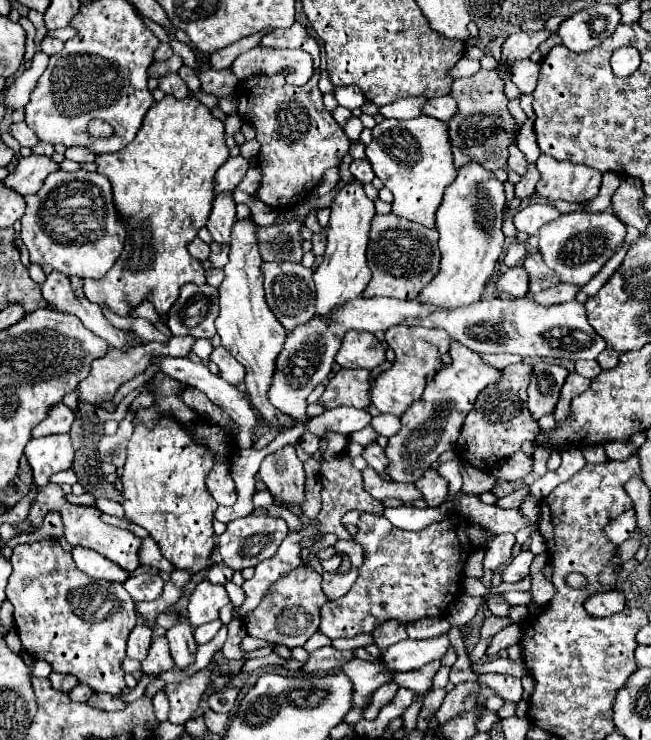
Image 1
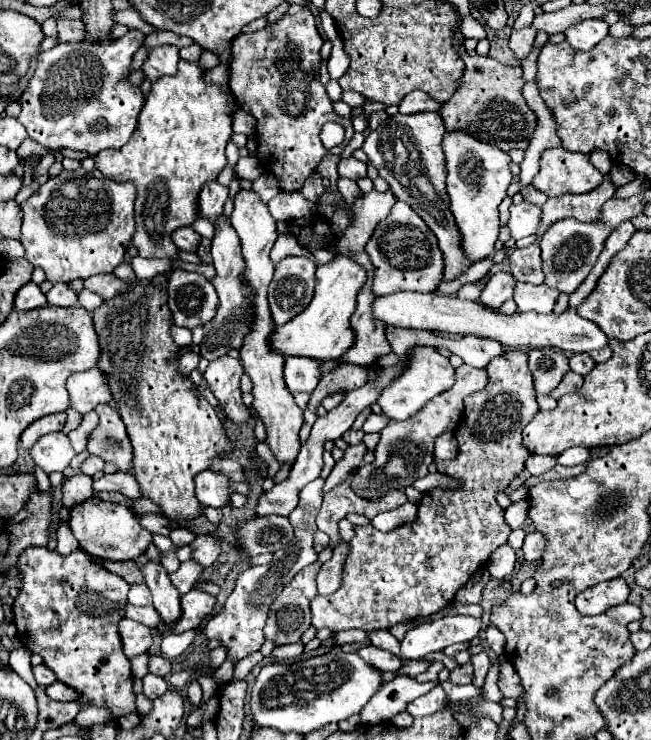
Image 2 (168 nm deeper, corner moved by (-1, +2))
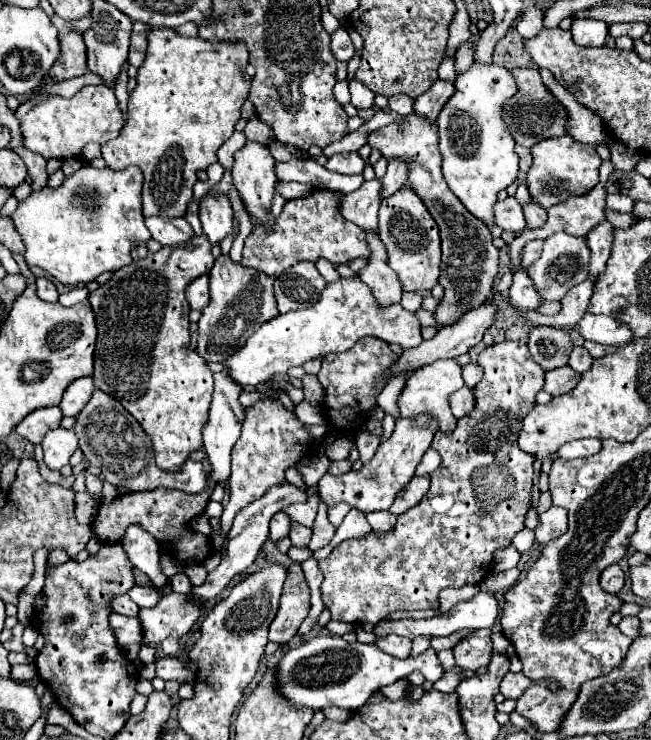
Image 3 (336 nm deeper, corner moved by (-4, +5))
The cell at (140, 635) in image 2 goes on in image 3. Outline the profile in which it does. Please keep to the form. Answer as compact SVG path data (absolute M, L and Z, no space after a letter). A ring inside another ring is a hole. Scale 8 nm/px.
M112 614L110 616L110 626L114 630L114 636L118 640L118 644L122 648L130 646L130 644L142 644L144 636L142 636L142 626L138 618L128 618L128 616L120 616L120 614Z

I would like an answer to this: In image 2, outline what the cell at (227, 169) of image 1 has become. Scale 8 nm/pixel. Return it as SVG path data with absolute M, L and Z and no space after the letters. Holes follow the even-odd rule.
M211 181L207 185L203 185L201 189L201 197L197 199L197 211L201 217L205 217L207 221L217 221L217 217L221 217L223 213L223 205L229 197L229 189L219 185L217 181Z

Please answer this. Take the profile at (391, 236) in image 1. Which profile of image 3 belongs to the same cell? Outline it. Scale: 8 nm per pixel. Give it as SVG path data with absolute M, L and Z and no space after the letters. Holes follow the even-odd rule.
M404 188L392 198L384 200L380 206L380 240L388 250L388 264L398 274L404 292L424 292L432 290L438 284L440 276L440 236L438 226L428 214L424 202L410 190Z

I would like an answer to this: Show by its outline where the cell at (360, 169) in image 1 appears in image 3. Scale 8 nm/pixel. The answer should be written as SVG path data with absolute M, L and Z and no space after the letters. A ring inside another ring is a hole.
M344 152L344 154L336 154L332 158L328 158L326 168L338 174L362 174L366 162L362 160L362 156L358 152Z

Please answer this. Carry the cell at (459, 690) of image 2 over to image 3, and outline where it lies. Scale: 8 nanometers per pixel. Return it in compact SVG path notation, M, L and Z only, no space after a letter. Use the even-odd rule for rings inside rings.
M322 634L282 656L282 660L276 664L276 688L278 694L294 710L324 710L330 706L338 706L354 712L362 708L374 692L400 678L406 678L412 670L420 670L430 682L436 682L444 676L444 668L436 658L436 652L430 648L418 658L398 660L390 654L384 654L374 644L348 644L340 636Z

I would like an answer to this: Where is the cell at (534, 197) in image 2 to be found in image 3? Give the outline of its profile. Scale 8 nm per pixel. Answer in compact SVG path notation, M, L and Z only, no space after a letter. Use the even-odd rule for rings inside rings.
M528 200L528 204L524 206L524 216L528 218L528 226L530 228L538 228L544 224L544 218L546 218L546 210L534 202L534 200Z

